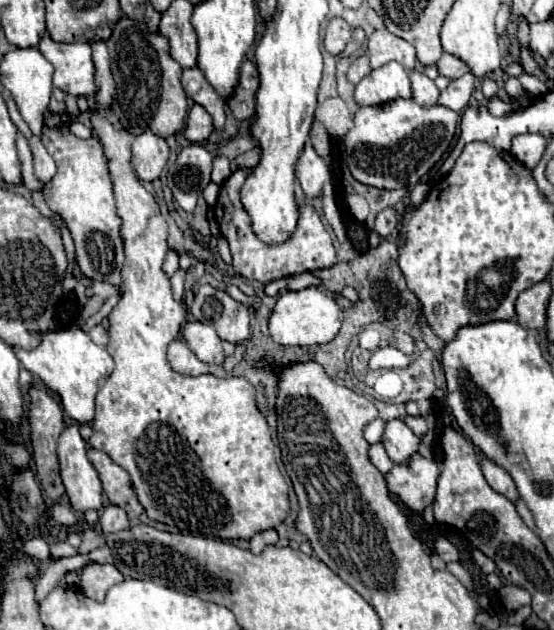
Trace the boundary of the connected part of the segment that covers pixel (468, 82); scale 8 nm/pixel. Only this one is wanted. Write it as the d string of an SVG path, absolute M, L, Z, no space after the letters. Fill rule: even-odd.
M465 73L463 77L453 79L449 83L449 87L439 97L439 105L449 107L453 111L463 111L469 103L473 89L475 89L475 77L471 73Z

